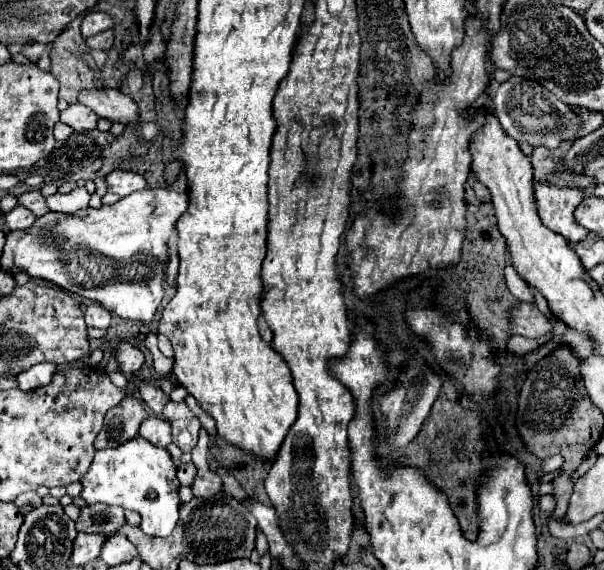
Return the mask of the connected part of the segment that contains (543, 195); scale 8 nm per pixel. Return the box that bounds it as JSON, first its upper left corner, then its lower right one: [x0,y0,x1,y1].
[534,184,588,242]

